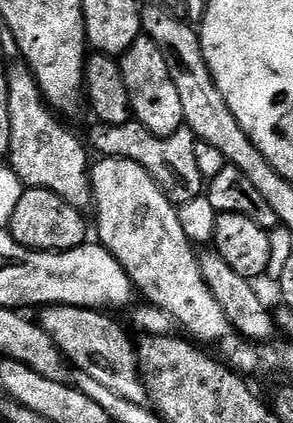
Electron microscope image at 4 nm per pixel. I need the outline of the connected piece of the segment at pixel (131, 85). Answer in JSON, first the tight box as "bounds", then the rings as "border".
{"bounds":[118,36,185,138],"border":[[[141,36],[134,40],[134,44],[130,44],[126,53],[119,55],[118,61],[122,68],[122,80],[126,80],[126,92],[130,92],[133,119],[159,138],[174,136],[174,132],[185,129],[182,100],[170,76],[172,69],[168,67],[162,48],[158,48],[154,40]]]}

